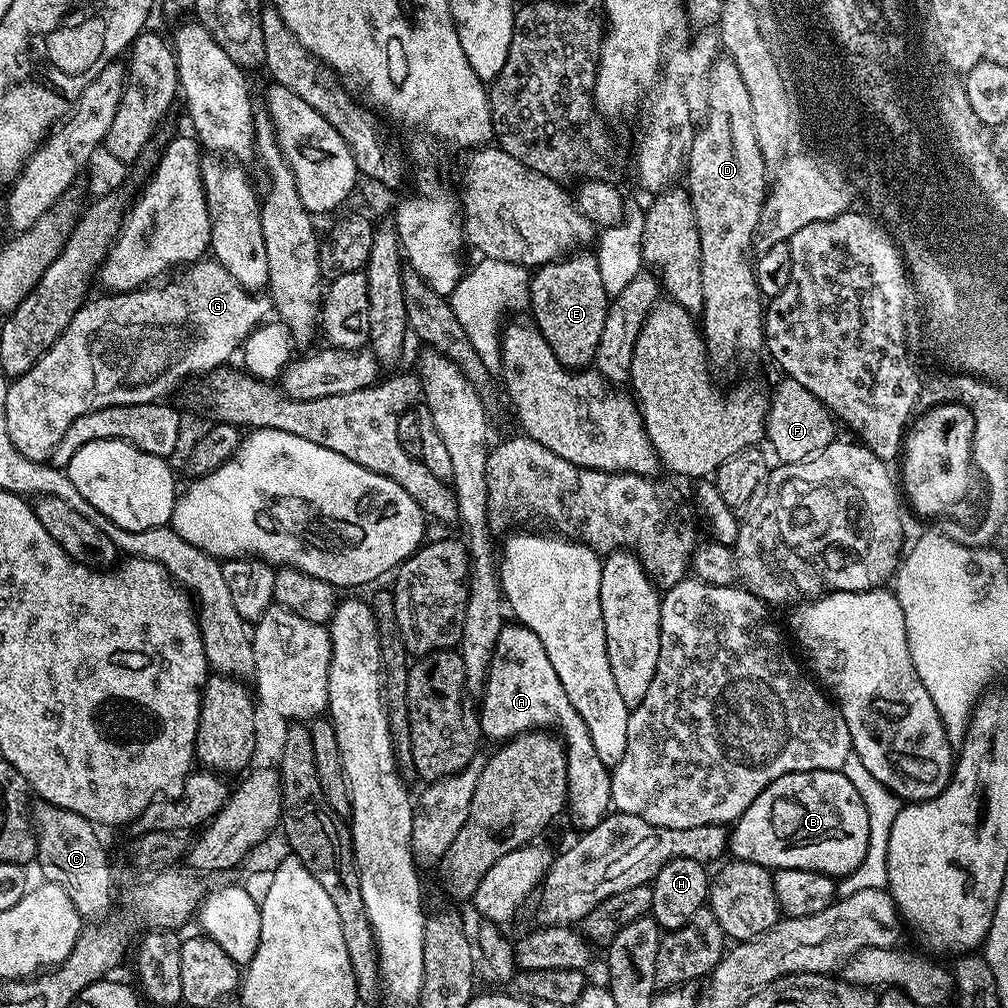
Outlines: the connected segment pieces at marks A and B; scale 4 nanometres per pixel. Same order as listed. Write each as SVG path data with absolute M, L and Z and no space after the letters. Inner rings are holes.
M512 622L501 630L496 646L496 657L492 660L492 669L488 672L488 682L482 693L484 699L483 708L479 711L478 719L480 731L485 737L496 742L515 740L517 736L523 736L527 732L537 730L554 730L561 732L564 757L568 760L568 793L566 799L566 816L572 819L576 830L587 830L598 826L605 816L609 815L612 808L612 777L610 770L598 758L594 750L594 742L590 742L590 730L586 730L586 722L574 710L570 698L566 698L566 690L562 690L562 682L558 682L558 674L554 674L554 666L550 666L550 658L546 658L546 646L530 629Z
M787 772L782 778L770 782L739 820L730 836L730 852L737 860L748 860L764 868L805 868L824 876L845 878L860 867L866 858L870 842L870 818L854 782L839 772Z

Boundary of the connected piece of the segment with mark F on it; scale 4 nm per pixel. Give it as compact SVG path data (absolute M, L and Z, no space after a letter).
M787 378L781 381L776 388L776 397L771 397L770 400L766 440L767 443L772 443L780 464L796 464L833 444L837 439L838 424L826 405L814 398L810 390Z

